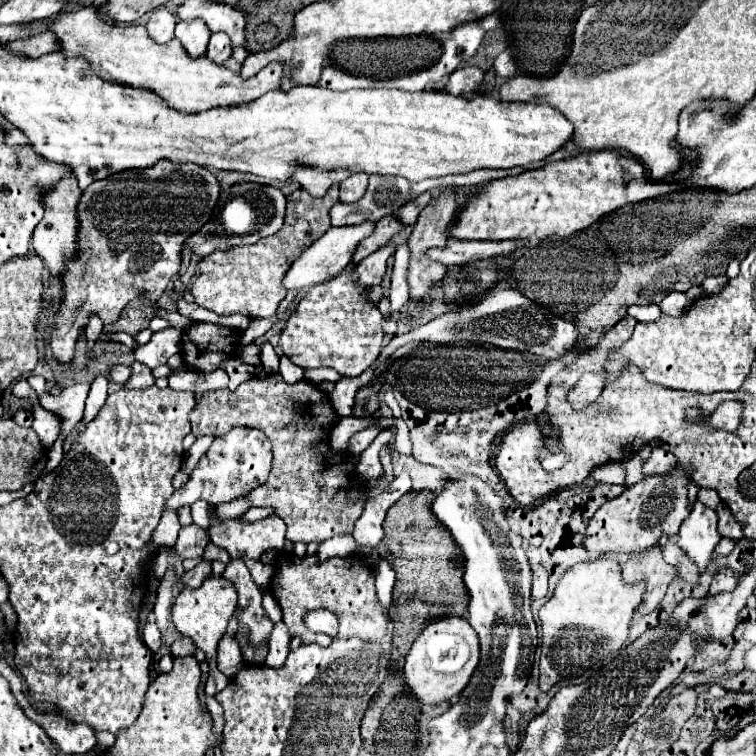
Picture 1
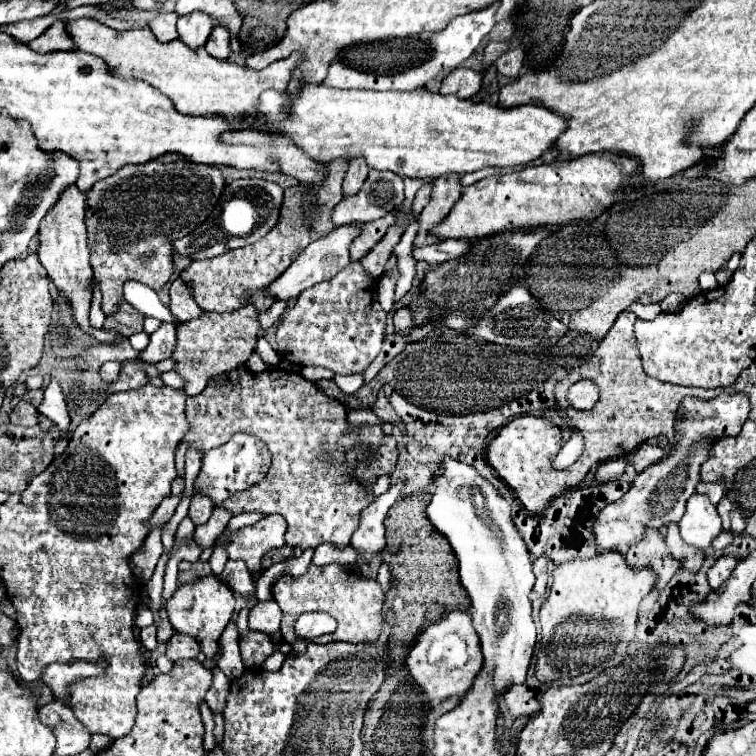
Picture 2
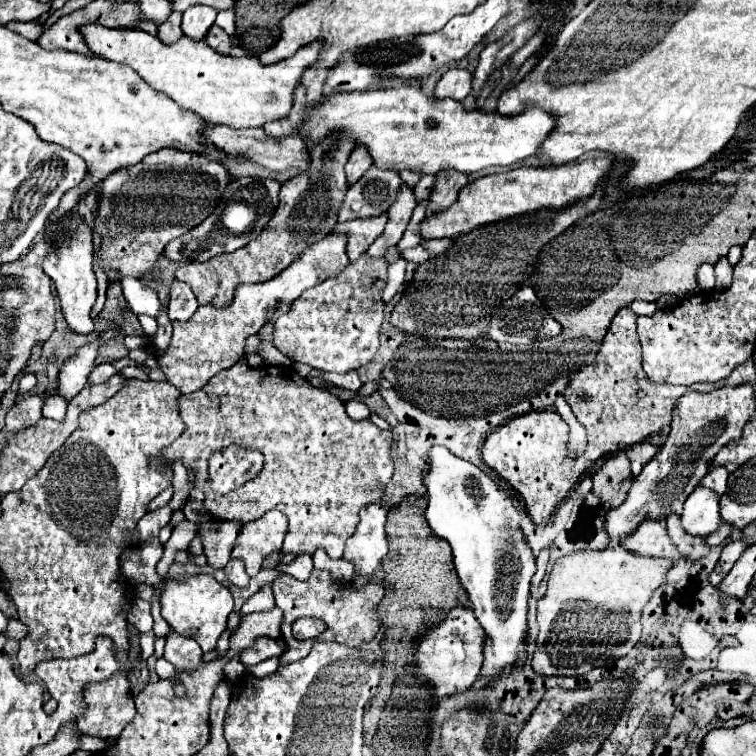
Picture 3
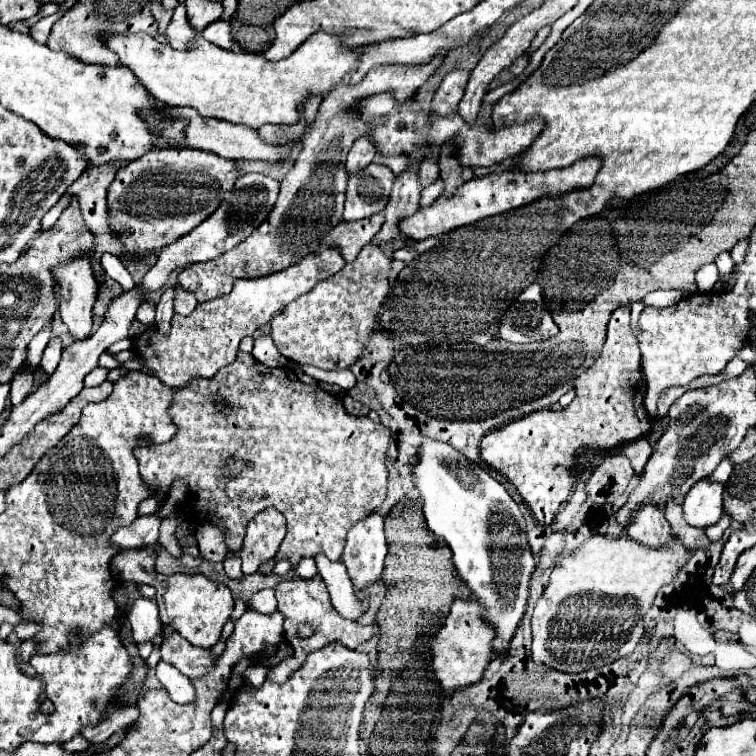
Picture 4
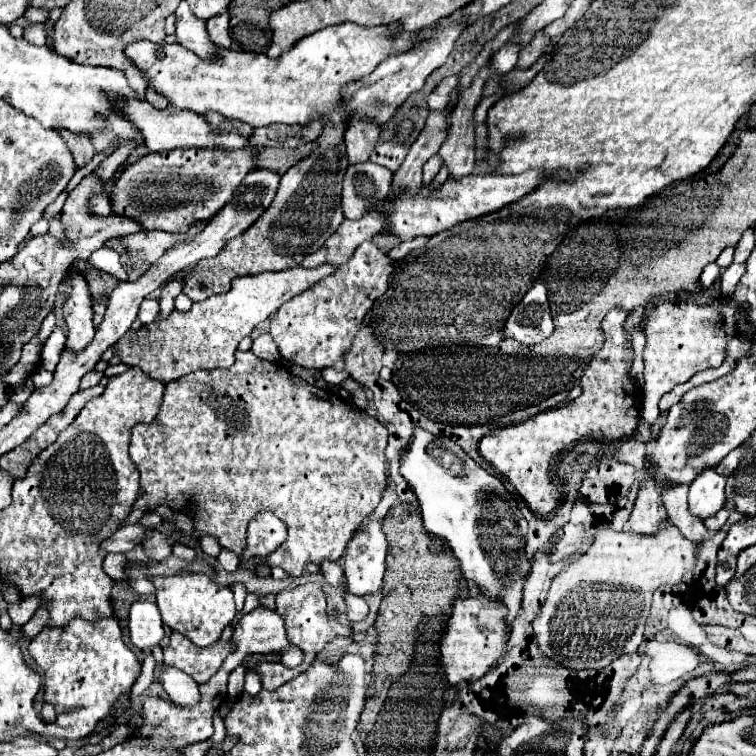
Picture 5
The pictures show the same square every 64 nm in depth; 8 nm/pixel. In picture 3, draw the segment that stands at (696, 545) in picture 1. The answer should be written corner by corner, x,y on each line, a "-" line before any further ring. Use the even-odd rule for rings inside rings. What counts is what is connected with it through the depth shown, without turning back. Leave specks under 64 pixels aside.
696,486
688,500
684,502
682,512
684,530
694,536
708,536
710,532
718,530
720,524
722,524
720,496
714,490

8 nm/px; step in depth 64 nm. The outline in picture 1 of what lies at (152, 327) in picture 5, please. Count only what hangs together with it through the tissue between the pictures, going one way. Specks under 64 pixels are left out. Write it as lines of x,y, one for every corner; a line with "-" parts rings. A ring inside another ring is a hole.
362,222
358,226
340,226
340,228
330,228
324,236
320,236
308,250
302,252
302,256
290,266
290,270
286,272
282,284
286,290
308,290
320,282
330,280
332,276
338,276
352,260
354,248
360,244
360,240
364,236
368,236
374,228
374,222
-
194,322
190,328
182,332
182,360
188,370
198,374
210,374
214,370
224,368
228,360
240,360
244,364
260,364
260,348
258,344
240,344
240,330
212,324
212,322

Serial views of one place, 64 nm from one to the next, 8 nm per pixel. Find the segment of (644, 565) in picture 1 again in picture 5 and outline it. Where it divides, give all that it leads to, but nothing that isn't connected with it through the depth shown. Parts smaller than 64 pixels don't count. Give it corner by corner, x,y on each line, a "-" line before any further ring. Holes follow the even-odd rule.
646,460
646,472
640,480
640,490
634,502
634,510
630,514
630,530
638,534
652,534
666,518
666,508
660,498
660,488
656,488
656,480
648,476
648,460

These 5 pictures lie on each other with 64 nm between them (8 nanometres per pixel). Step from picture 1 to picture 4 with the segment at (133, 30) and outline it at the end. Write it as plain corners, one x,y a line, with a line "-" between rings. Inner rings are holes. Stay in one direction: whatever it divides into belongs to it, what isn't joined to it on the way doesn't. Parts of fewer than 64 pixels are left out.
138,32
138,34
104,34
106,44
110,50
114,50
120,56
120,62
136,76
140,82
152,92
158,100
162,100
168,106
190,106
200,112
200,116
216,118
232,124
242,124
248,128
260,128
262,124
296,124
300,120
300,108
298,104
310,100
312,96
320,96
322,100
332,92
334,86
342,82
346,72
356,70
362,60
362,52
366,46
348,46
342,36
328,34
328,32
316,32
306,42
302,42
288,58
270,62
262,54
254,52
232,52
224,48
216,48
214,44
206,42
204,38
198,38
192,50
176,50
170,44
160,44
152,36

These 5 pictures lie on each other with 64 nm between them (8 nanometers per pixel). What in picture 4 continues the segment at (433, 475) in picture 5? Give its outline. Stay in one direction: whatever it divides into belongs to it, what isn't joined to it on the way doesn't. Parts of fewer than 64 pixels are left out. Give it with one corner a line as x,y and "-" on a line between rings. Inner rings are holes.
422,438
410,474
414,478
416,488
420,490
426,526
438,538
444,538
446,544
450,546
454,554
454,566
460,578
468,584
472,594
476,594
478,602
484,606
484,618
496,628
498,636
494,640
494,652
496,656
504,654
510,648
510,640
522,622
526,610
526,598
528,598
526,588
530,574
534,570
534,558
532,552
528,550
528,540
526,540
526,522
518,504
512,500
506,488
498,480
494,480
486,470
482,470
478,464
472,464
462,452
456,452
456,448
440,440

